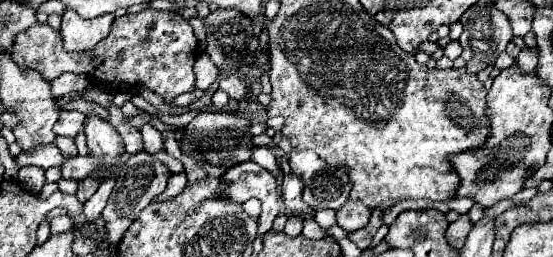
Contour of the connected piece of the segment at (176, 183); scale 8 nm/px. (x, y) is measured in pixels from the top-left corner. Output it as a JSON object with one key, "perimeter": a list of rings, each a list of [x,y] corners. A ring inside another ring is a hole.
{"perimeter":[[[185,173],[171,175],[171,179],[167,181],[167,189],[165,189],[165,193],[161,193],[161,195],[155,199],[155,203],[161,203],[161,201],[167,201],[167,199],[173,199],[175,195],[179,195],[179,193],[183,191],[185,183],[187,183],[187,177],[185,177]]]}

